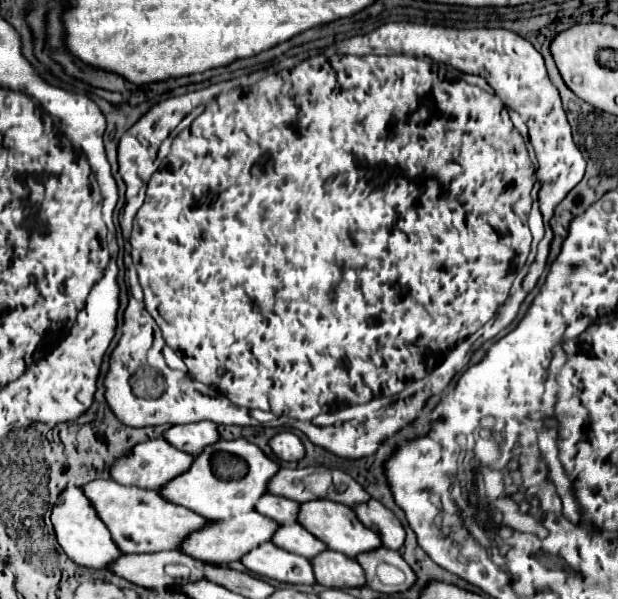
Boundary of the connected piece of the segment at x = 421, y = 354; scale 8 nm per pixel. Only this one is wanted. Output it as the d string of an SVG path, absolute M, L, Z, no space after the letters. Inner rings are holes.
M399 21L384 23L368 36L371 37L371 47L379 55L337 53L334 46L336 43L334 43L324 48L322 52L315 50L309 59L301 61L293 69L283 69L279 73L263 75L263 77L247 75L247 77L217 83L215 95L211 95L213 99L209 99L209 101L207 101L207 89L163 100L155 107L151 107L129 131L123 133L123 137L117 145L117 159L121 161L121 177L127 185L127 195L129 197L145 195L145 185L149 181L145 203L135 215L133 233L129 239L131 247L133 247L133 251L131 251L133 265L139 275L139 281L138 278L136 281L130 279L129 291L131 296L137 300L143 300L143 293L145 293L145 307L153 318L147 311L144 313L143 303L129 297L121 328L121 341L118 342L115 351L111 353L111 369L105 379L105 387L107 387L105 399L121 423L141 429L141 427L153 427L153 425L183 425L183 423L197 423L197 421L209 419L219 425L223 423L223 425L247 427L247 425L265 425L251 415L251 409L263 409L263 411L273 411L275 415L305 419L305 421L295 421L295 423L285 423L285 425L303 431L315 445L319 445L339 457L361 459L361 457L373 455L385 437L401 431L421 411L421 407L425 405L429 395L433 395L435 391L443 391L447 387L449 379L467 367L473 353L474 343L481 345L483 341L495 337L501 329L505 329L515 319L521 301L535 287L537 279L541 277L541 273L545 269L549 243L553 239L553 231L549 223L553 217L553 211L563 201L563 197L583 179L583 173L585 173L585 159L571 139L571 129L569 129L565 111L561 107L559 91L547 77L547 69L545 69L541 53L527 39L519 37L517 33L507 31L507 29L491 29L491 27L455 29L455 27L445 27L439 23L431 25ZM451 67L455 67L461 73L471 73L471 75L483 77L503 101L497 95L487 93L477 85L465 83L459 77L459 73L455 73ZM503 103L507 107L511 107L513 111L517 111L523 117L523 121L527 123L531 145L535 147L535 155L539 161L539 167L537 167L537 179L541 183L539 204L533 202L532 209L531 187L535 183L535 169L527 157L525 141L519 135L519 131L515 131ZM173 129L175 129L174 135L179 135L173 139L169 155L161 161L161 165L157 169L154 164L157 159L157 151ZM341 407L345 407L345 411L335 413L333 423L329 423L329 425L311 423L311 419L315 415L335 411Z

